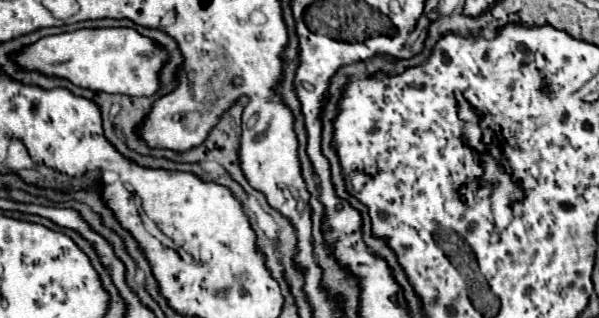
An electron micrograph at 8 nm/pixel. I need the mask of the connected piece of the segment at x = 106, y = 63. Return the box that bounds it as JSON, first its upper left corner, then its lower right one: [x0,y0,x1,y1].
[16,27,168,97]

